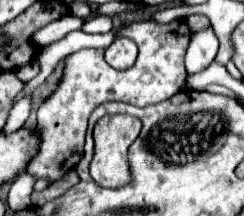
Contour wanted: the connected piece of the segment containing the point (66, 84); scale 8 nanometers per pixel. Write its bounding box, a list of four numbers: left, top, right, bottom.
[28,20,190,182]

